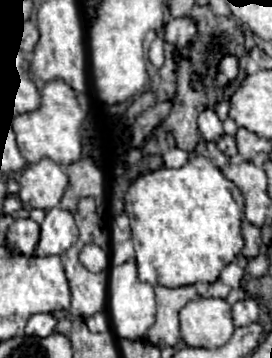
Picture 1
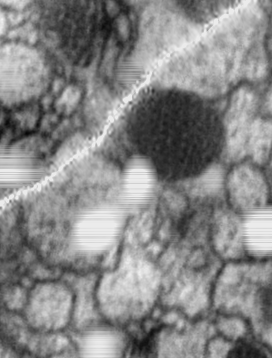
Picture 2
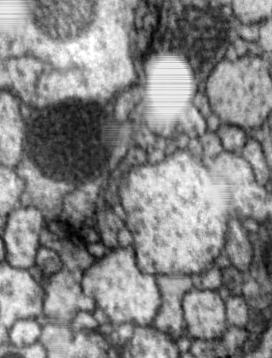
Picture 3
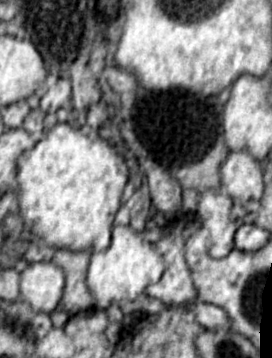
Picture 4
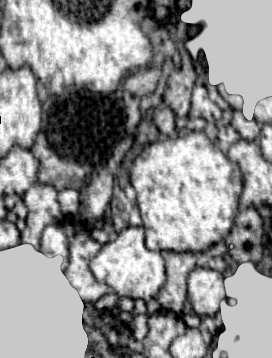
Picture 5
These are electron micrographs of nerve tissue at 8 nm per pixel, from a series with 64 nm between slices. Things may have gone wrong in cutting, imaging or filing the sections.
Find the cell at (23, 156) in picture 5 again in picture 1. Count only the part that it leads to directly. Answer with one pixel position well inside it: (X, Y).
(42, 184)

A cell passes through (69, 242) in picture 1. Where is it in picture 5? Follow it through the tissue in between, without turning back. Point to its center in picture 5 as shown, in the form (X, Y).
(42, 199)

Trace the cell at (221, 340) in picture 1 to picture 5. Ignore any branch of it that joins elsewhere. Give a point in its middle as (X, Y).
(208, 288)

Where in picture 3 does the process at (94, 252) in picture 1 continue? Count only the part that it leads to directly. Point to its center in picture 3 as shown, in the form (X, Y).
(48, 261)

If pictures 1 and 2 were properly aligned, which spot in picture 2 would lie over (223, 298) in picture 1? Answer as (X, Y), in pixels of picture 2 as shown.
(33, 283)

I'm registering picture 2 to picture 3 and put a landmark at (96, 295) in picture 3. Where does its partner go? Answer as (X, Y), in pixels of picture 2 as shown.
(158, 291)

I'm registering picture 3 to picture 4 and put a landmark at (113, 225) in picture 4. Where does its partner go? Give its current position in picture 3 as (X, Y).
(133, 242)

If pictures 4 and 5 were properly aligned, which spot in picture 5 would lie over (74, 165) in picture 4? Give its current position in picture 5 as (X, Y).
(182, 174)

